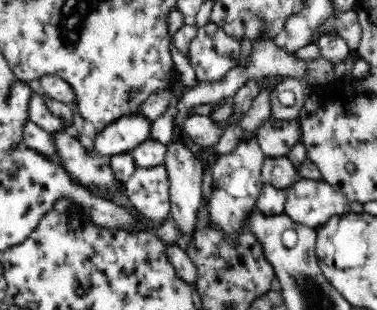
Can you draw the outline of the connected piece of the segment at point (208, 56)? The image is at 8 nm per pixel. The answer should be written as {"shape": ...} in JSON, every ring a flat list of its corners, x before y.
{"shape":[[210,22,202,28,198,28,196,37,190,41,188,49,188,62,200,84,214,84,224,79,234,67,240,64,242,56,242,43,238,39,233,39,216,24]]}

